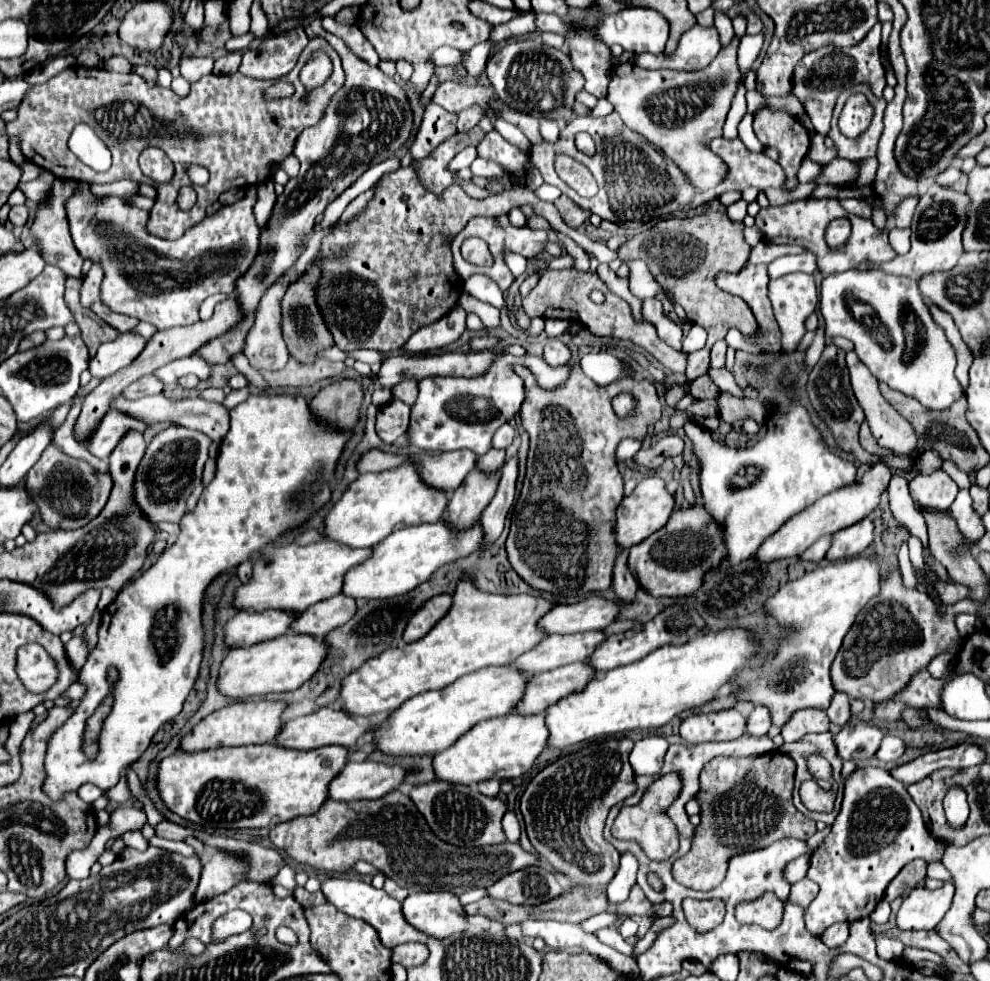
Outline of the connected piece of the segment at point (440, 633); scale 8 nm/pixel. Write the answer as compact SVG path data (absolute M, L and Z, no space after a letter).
M461 580L453 594L451 610L427 636L407 644L403 650L389 648L381 652L343 680L343 708L353 716L371 716L381 710L395 710L405 700L427 690L441 690L479 668L513 664L521 654L529 652L545 638L539 620L555 604L555 600L533 594L503 596L481 592L469 580Z

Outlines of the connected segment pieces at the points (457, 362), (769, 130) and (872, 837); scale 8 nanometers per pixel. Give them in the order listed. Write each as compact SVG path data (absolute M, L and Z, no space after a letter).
M511 344L499 350L485 350L485 352L449 352L449 354L441 354L441 356L409 356L409 354L393 354L389 356L383 364L381 370L377 374L377 380L381 382L381 386L391 388L395 384L399 384L405 378L413 378L413 380L421 380L427 376L457 376L457 378L473 378L473 376L483 376L489 366L493 364L493 360L501 354L513 354L513 356L523 356L525 350L519 344Z
M769 108L755 112L753 130L765 148L773 146L781 152L779 164L787 174L787 188L797 186L799 182L795 174L810 147L809 131L793 114Z
M883 768L855 770L845 780L845 798L841 804L841 812L831 826L831 832L827 834L823 844L811 854L811 866L807 878L819 884L819 894L805 908L807 930L813 936L821 936L835 922L855 922L867 918L875 910L877 902L883 898L889 882L901 872L905 864L917 858L925 862L939 862L943 858L943 852L945 852L945 844L939 844L935 838L929 836L921 810L909 796L907 786L903 782L895 780Z

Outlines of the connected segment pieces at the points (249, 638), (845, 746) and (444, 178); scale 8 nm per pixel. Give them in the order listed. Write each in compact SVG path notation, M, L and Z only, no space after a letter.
M273 608L263 612L243 610L227 622L225 644L229 648L239 648L253 642L277 638L291 628L293 616L295 616L293 612L283 612Z
M855 722L843 726L841 732L835 736L839 756L843 760L865 760L875 756L883 740L883 732L877 730L879 728L867 722Z
M473 128L471 132L456 133L453 138L439 144L435 148L433 156L429 156L429 160L423 160L419 164L419 176L421 176L423 184L433 192L445 190L445 186L449 186L453 182L453 174L447 168L451 158L467 146L477 146L483 140L483 136L485 136L485 132L481 128Z

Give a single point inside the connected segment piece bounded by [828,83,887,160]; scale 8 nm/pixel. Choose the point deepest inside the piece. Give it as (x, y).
(867, 146)

